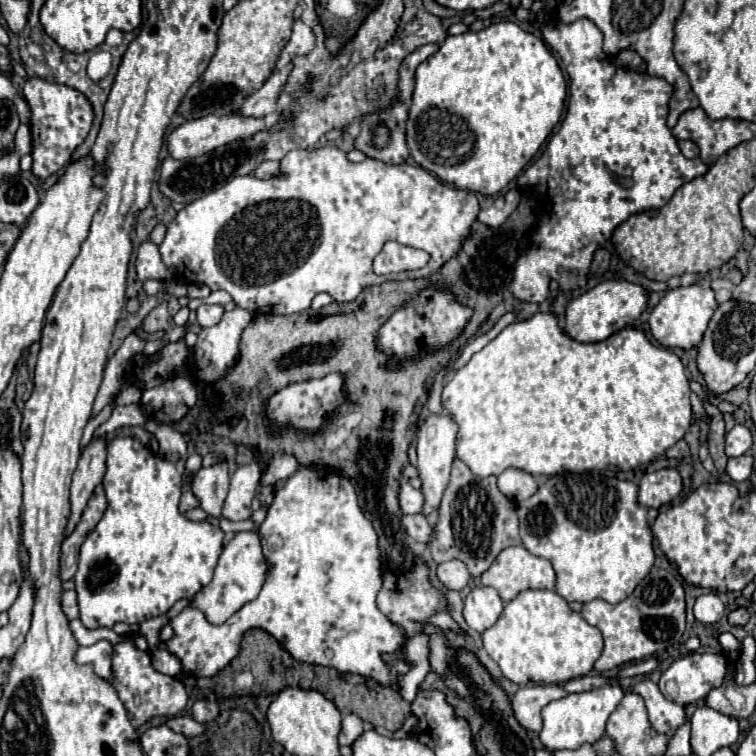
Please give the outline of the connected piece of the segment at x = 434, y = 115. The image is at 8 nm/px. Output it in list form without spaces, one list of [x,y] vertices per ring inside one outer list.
[[[514,22],[492,24],[480,32],[448,36],[436,54],[416,68],[416,86],[408,110],[406,142],[410,156],[442,182],[484,196],[498,194],[534,158],[560,122],[566,100],[564,74],[540,36]]]

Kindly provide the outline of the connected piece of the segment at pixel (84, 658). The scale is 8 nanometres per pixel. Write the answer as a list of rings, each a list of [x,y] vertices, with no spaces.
[[[96,642],[92,646],[80,646],[74,654],[74,660],[78,664],[92,666],[94,674],[100,678],[110,676],[110,660],[112,660],[112,644],[110,642]]]

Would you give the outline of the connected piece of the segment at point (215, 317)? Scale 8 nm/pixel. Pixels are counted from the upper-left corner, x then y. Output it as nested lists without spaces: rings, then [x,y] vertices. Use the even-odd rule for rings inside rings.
[[[200,304],[196,310],[196,324],[200,324],[202,328],[206,326],[214,326],[220,318],[222,318],[224,308],[222,306],[210,306],[210,304]]]

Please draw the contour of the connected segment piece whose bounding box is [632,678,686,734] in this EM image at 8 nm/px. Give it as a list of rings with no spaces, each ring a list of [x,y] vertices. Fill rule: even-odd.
[[[648,678],[640,680],[632,686],[632,692],[640,694],[644,698],[646,708],[648,708],[648,718],[658,732],[674,734],[686,722],[684,708],[672,700],[666,700],[662,696],[662,692],[658,690],[656,682],[652,682]]]

